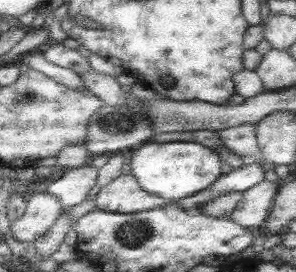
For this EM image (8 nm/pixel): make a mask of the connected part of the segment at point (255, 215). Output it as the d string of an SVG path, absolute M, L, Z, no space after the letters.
M264 180L257 186L247 189L230 213L230 220L241 227L260 230L266 225L266 219L272 209L273 199L277 195L279 183Z

